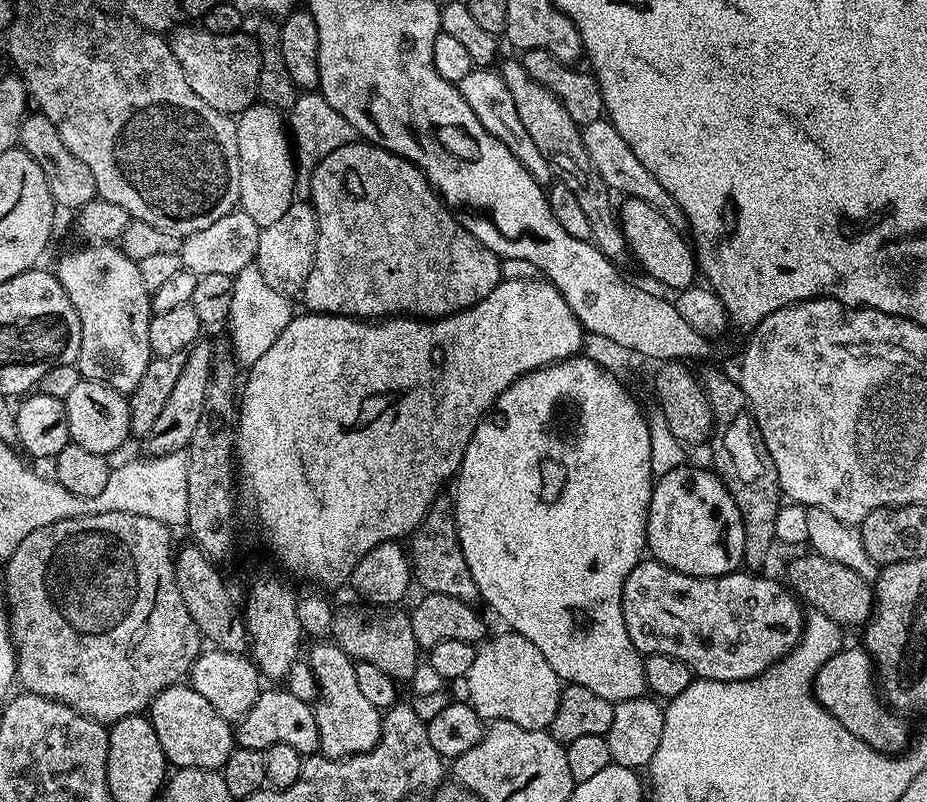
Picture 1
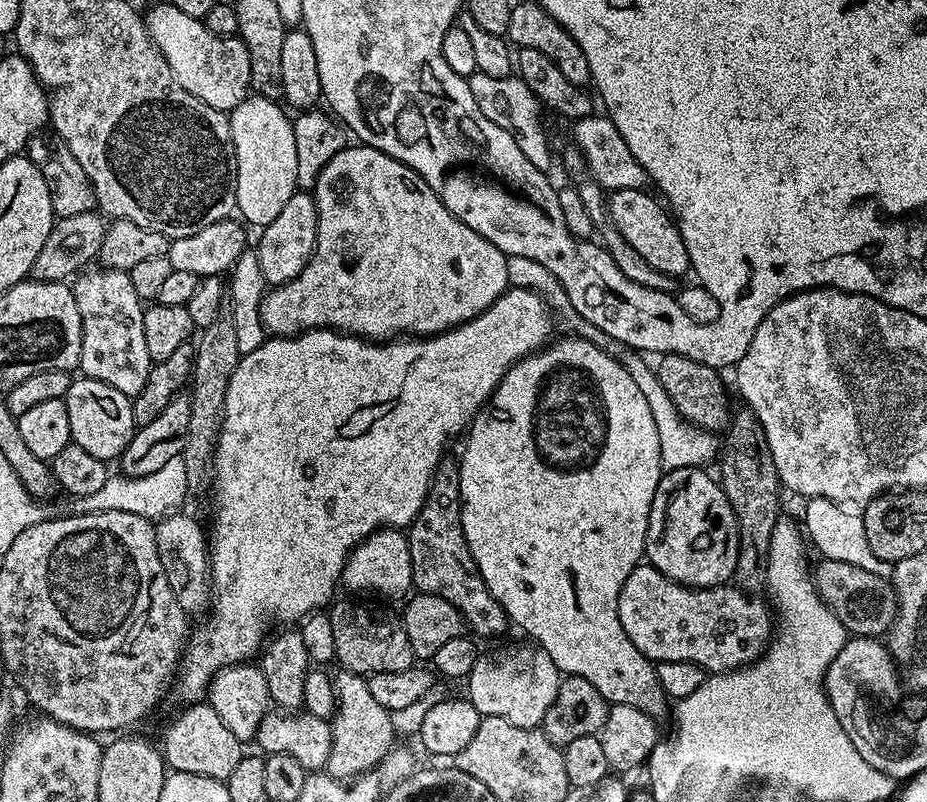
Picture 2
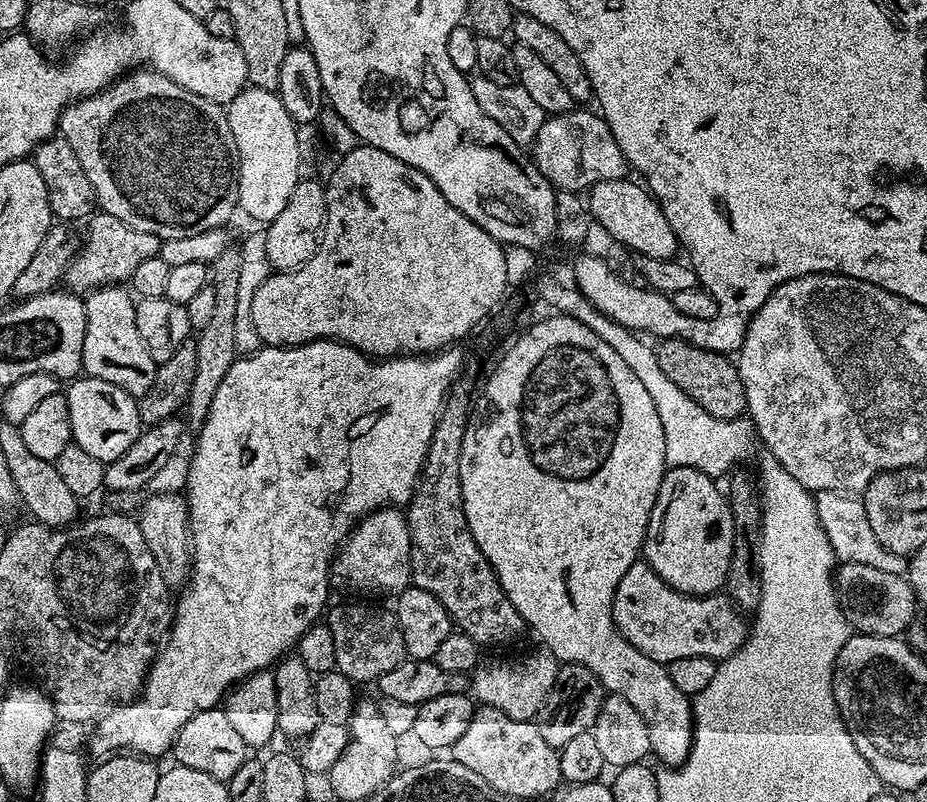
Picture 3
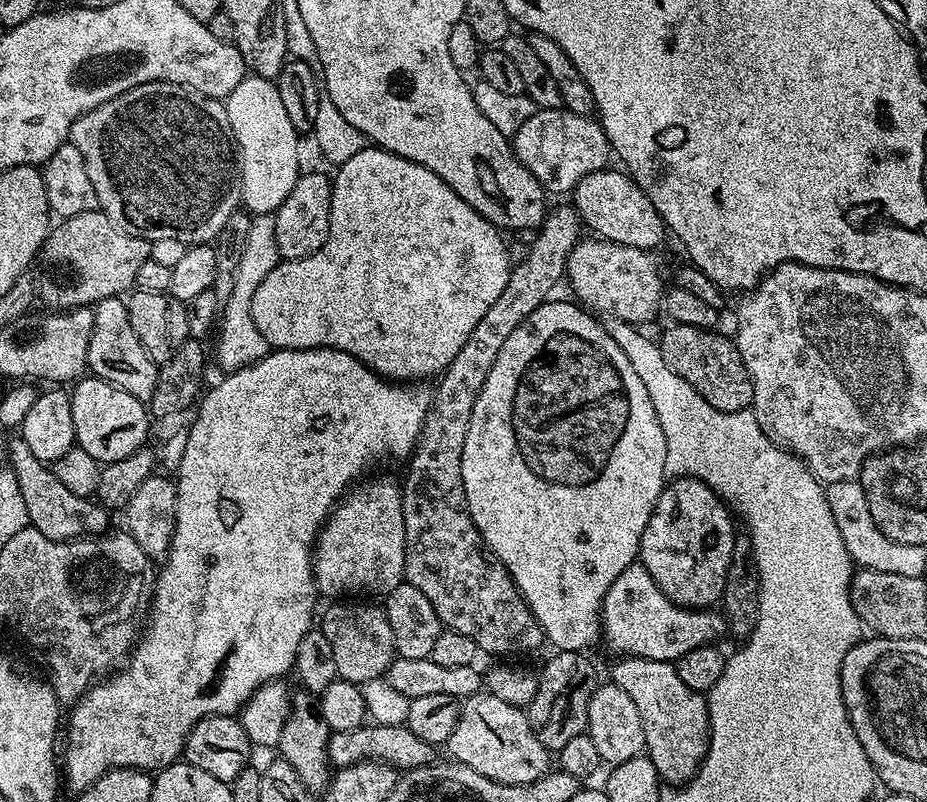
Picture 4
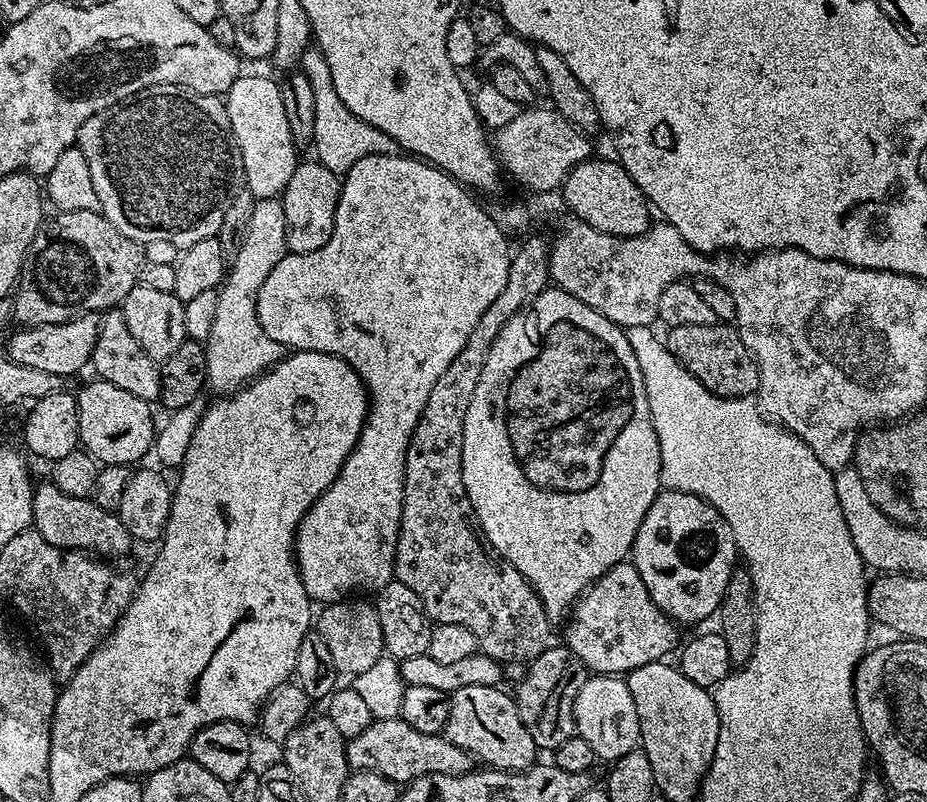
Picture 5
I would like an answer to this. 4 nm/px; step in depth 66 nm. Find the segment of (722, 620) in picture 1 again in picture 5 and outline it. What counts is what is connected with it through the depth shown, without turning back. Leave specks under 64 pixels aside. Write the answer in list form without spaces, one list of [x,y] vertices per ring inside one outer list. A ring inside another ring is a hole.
[[[630,562],[614,565],[606,574],[602,574],[602,578],[595,580],[594,583],[584,591],[584,595],[572,605],[570,615],[566,620],[566,625],[567,624],[568,629],[564,632],[565,638],[568,639],[565,640],[566,646],[584,663],[584,667],[592,674],[627,674],[647,664],[655,664],[663,661],[665,657],[667,657],[664,655],[666,655],[672,647],[674,647],[673,649],[677,647],[676,631],[678,631],[678,625],[676,621],[670,619],[662,610],[658,610],[658,606],[654,606],[654,602],[650,598],[650,590],[646,590],[646,582],[642,582],[642,574],[638,574],[638,570]]]

